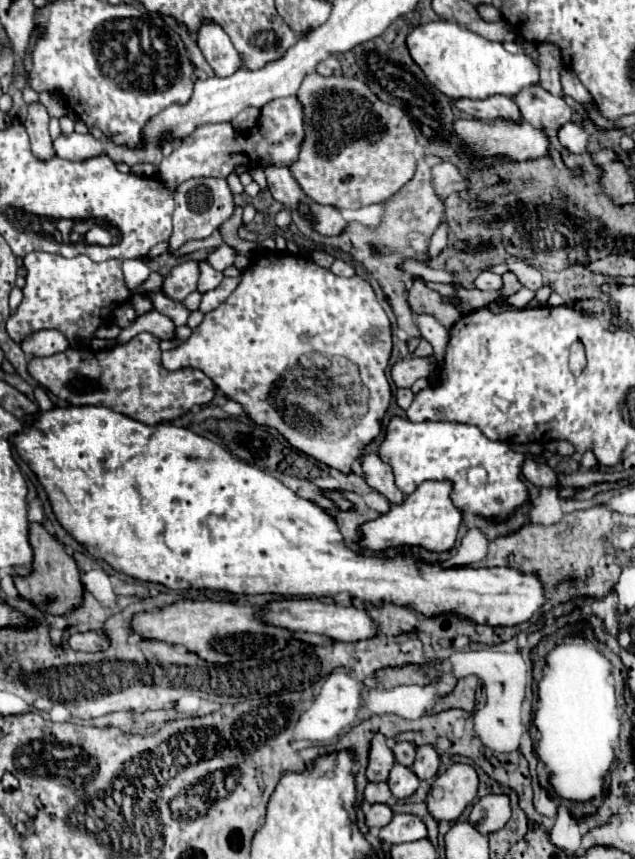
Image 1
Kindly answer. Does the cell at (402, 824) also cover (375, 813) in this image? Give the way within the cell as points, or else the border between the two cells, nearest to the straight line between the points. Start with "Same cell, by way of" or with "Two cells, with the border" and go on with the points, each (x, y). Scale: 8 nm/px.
Two cells, with the border (377, 832), (382, 827), (385, 827), (386, 825), (388, 825), (388, 823), (390, 823), (393, 814)

